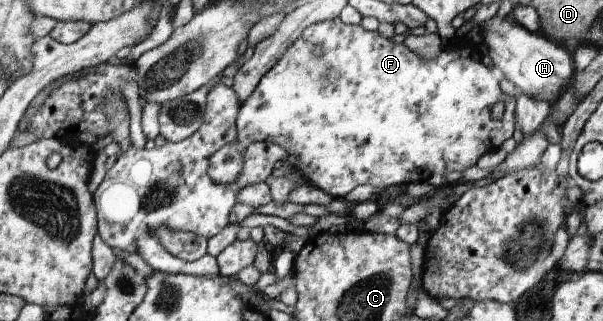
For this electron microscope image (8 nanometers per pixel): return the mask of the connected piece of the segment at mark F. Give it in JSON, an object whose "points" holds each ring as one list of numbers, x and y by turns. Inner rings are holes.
{"points":[[339,17,321,21,308,26,302,35,285,51,285,54,272,66,259,81,259,84,252,90,251,96,241,103,239,113,236,118,236,129,238,137,236,141,229,142,219,149,211,158,209,166,209,176,217,183,228,185,239,180,244,163,244,152,246,148,257,142,266,142,279,145,284,148,289,155,296,156,298,164,296,168,303,174,303,178,310,184,323,189,334,199,343,199,353,189,364,184,376,186,378,189,388,189,395,186,406,186,411,183,424,183,434,175,444,175,450,172,464,172,467,168,475,166,477,160,483,154,491,152,494,148,501,147,501,144,513,136,515,130,515,97,504,102,504,112,500,119,491,116,491,110,496,102,502,100,499,82,495,80,493,72,483,66,481,61,482,53,479,45,475,45,471,40,460,35,451,37,443,42,443,49,438,58,422,59,412,50,405,48,402,38,383,38,377,31,365,30,359,25,346,25],[314,46,322,46,324,52,320,57,314,54]]}

